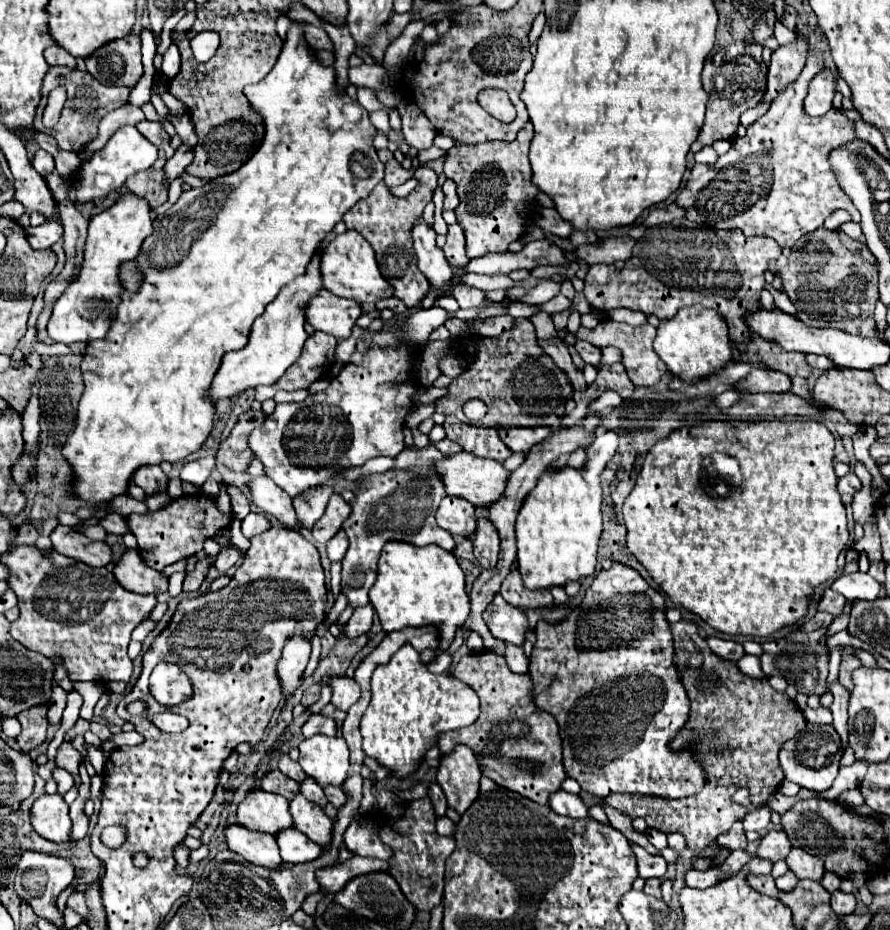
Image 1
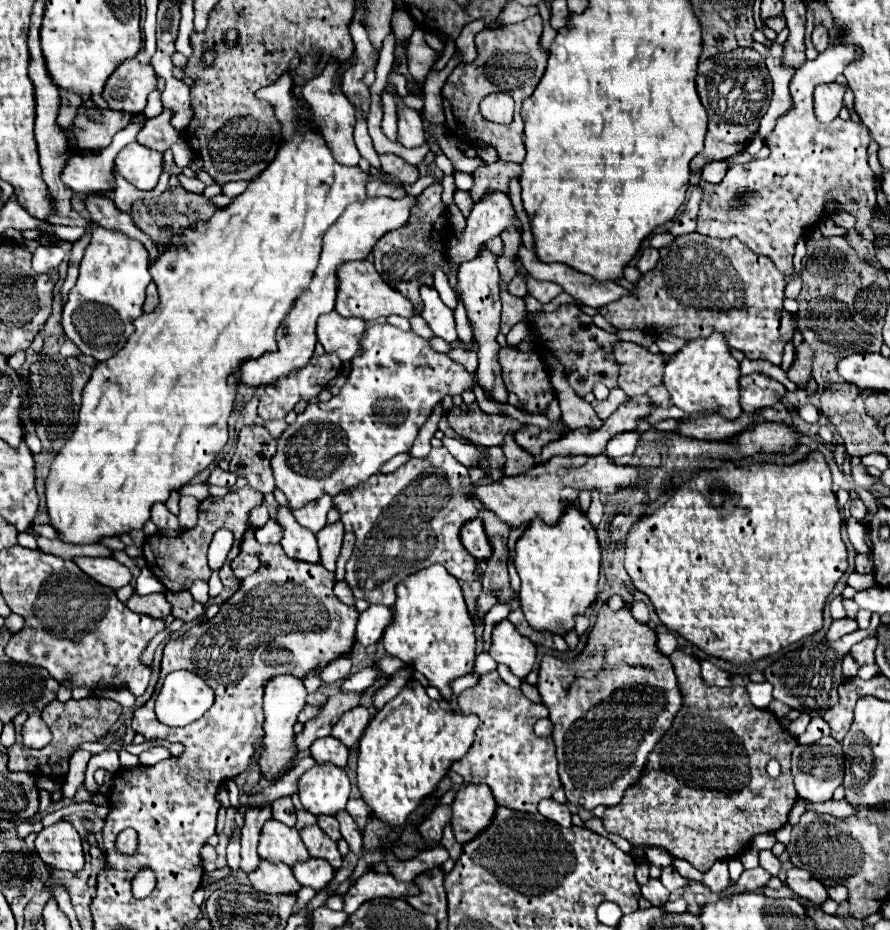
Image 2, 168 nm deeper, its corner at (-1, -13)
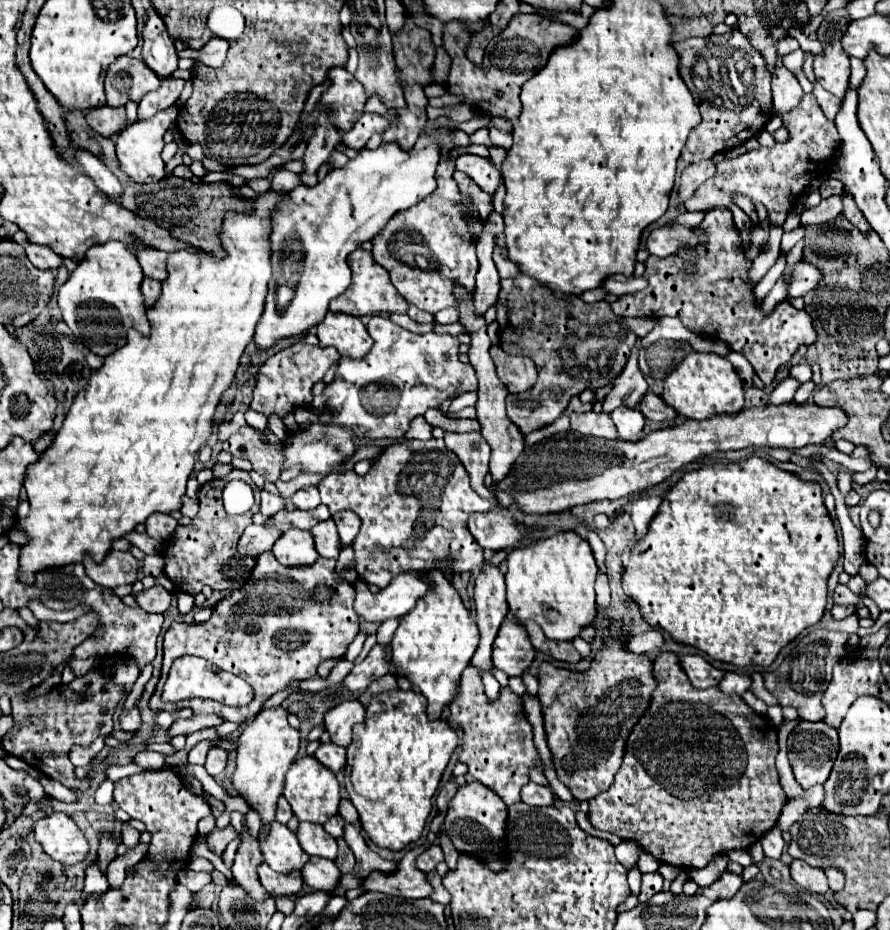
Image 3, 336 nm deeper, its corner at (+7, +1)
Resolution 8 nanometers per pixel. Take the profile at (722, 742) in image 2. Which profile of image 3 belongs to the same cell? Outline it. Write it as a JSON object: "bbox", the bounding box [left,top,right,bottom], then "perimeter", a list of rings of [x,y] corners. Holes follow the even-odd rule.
{"bbox":[589,652,787,868],"perimeter":[[[671,652],[659,654],[659,658],[653,662],[653,674],[657,680],[657,688],[655,688],[655,694],[651,694],[651,706],[647,708],[647,714],[643,714],[643,718],[639,718],[639,722],[635,724],[635,730],[631,730],[631,738],[627,738],[625,758],[623,758],[619,772],[615,774],[613,786],[605,794],[599,794],[597,798],[589,800],[589,822],[597,830],[605,830],[605,832],[617,834],[621,840],[639,844],[647,854],[655,856],[659,862],[665,862],[669,866],[705,868],[707,864],[711,864],[715,860],[713,854],[751,848],[765,832],[769,832],[777,824],[781,808],[787,802],[787,796],[779,784],[779,776],[775,770],[775,756],[779,752],[777,730],[775,730],[775,726],[771,726],[771,722],[765,716],[759,716],[757,712],[753,712],[737,694],[727,696],[717,686],[707,688],[707,690],[695,690],[691,686],[691,682],[687,680],[687,674],[679,666],[679,658]]]}

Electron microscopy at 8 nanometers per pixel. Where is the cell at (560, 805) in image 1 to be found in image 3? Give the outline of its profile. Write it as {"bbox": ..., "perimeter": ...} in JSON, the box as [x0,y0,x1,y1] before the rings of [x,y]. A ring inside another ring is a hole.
{"bbox":[521,782,555,806],"perimeter":[[[533,782],[523,786],[521,800],[529,806],[553,806],[553,802],[555,802],[553,790],[549,786],[539,786],[539,784],[533,784]]]}

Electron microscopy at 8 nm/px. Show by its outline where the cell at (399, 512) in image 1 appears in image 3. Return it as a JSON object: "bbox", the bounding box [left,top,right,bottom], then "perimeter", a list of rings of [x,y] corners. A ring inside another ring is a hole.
{"bbox":[319,440,491,588],"perimeter":[[[409,440],[397,446],[389,446],[365,476],[357,476],[353,470],[343,474],[329,474],[319,484],[319,494],[321,502],[331,510],[331,514],[351,510],[363,520],[361,530],[353,540],[353,550],[357,574],[367,584],[385,588],[397,574],[429,568],[447,556],[453,556],[455,572],[477,572],[485,562],[485,552],[467,530],[467,520],[473,512],[491,510],[491,502],[479,498],[479,494],[471,490],[465,466],[459,462],[459,458],[455,458],[451,450],[447,450],[443,440]]]}

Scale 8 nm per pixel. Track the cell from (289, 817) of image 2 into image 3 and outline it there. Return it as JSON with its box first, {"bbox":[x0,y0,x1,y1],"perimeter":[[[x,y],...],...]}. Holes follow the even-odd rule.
{"bbox":[275,796,293,824],"perimeter":[[[281,796],[281,798],[279,798],[279,802],[277,802],[277,816],[275,816],[275,820],[277,820],[279,824],[287,824],[287,822],[291,820],[291,816],[293,816],[291,806],[289,806],[289,804],[287,804],[287,800]]]}

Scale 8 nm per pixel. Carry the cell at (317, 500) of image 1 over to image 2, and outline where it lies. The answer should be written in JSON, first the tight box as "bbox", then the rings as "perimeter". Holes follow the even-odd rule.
{"bbox":[293,496,333,534],"perimeter":[[[321,496],[319,500],[313,500],[311,504],[293,510],[293,516],[301,526],[317,534],[327,524],[327,512],[331,506],[333,506],[333,496]]]}

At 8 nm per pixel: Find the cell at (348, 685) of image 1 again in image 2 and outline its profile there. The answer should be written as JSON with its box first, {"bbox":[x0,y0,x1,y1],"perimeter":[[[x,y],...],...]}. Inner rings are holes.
{"bbox":[331,706,371,748],"perimeter":[[[355,706],[355,708],[343,712],[343,716],[333,726],[331,736],[339,738],[347,748],[353,748],[359,742],[359,738],[363,734],[365,726],[369,724],[369,720],[371,720],[369,710],[363,708],[363,706]]]}

